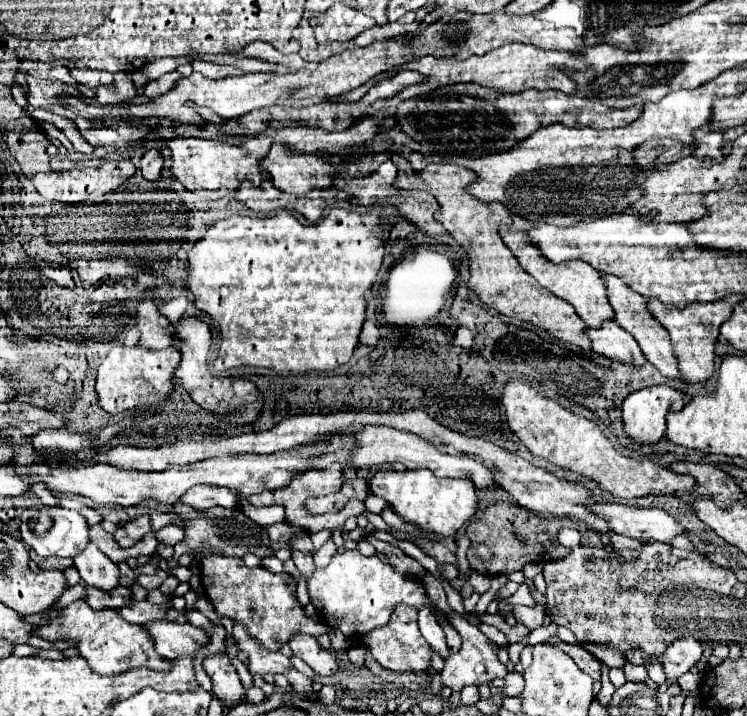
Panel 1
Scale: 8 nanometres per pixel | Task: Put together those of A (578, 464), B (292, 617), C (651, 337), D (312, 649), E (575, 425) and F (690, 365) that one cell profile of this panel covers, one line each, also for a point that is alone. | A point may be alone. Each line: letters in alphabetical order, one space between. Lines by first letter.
A E
B
C
D
F

